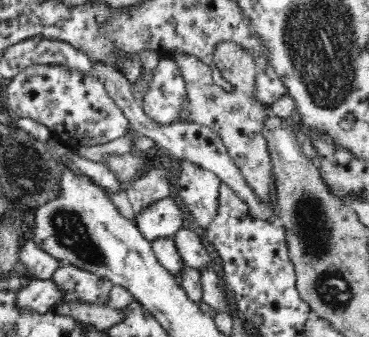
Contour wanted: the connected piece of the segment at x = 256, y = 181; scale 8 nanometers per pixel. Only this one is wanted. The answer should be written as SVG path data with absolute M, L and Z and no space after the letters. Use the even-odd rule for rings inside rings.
M223 40L215 44L212 54L214 66L232 85L232 90L229 92L215 83L210 67L198 57L180 55L180 53L171 57L177 61L185 78L187 98L189 98L189 105L185 112L189 112L189 121L206 125L219 132L229 157L239 167L249 186L262 201L270 203L272 161L263 129L265 129L265 121L272 113L269 105L255 97L257 70L253 56L243 46L231 40Z

